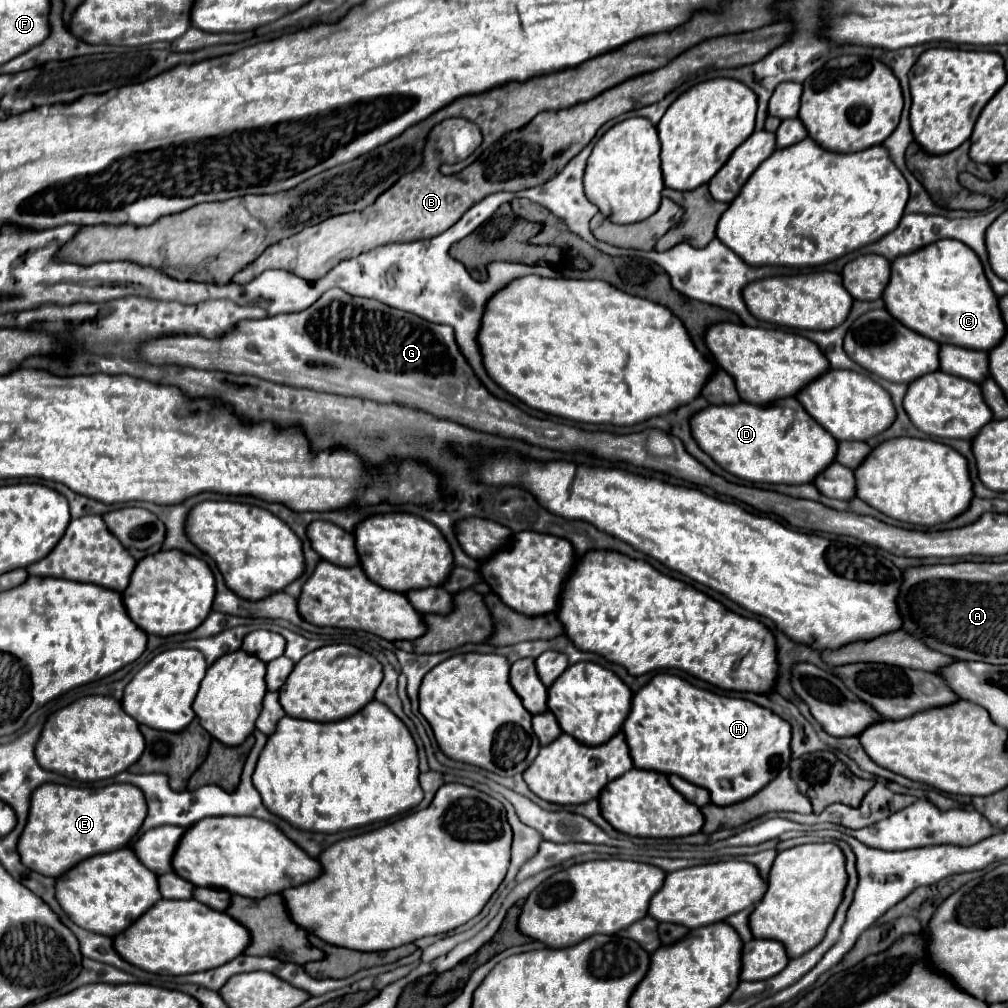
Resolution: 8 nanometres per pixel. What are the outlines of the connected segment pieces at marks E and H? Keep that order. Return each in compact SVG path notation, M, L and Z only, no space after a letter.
M48 783L32 791L30 813L18 841L24 865L48 877L60 877L80 861L128 845L146 819L146 799L136 785L112 783L106 787L70 787Z
M668 673L656 675L634 695L632 711L624 723L624 735L634 767L666 775L676 773L686 781L708 789L712 803L720 807L752 797L778 775L780 765L784 769L790 763L790 725L784 719L752 701L716 695L712 691L690 685L678 675Z

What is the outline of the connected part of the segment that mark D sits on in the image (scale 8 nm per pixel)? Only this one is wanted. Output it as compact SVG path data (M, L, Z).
M796 397L772 405L708 405L690 417L690 431L698 447L708 453L724 471L752 483L812 483L836 457L836 439L804 413Z

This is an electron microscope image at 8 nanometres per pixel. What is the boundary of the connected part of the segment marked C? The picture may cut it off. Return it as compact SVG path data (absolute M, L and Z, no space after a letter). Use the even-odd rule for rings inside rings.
M940 239L890 263L892 275L882 293L884 305L908 329L922 333L936 343L958 347L998 345L1006 333L998 299L982 271L976 253L956 239Z

